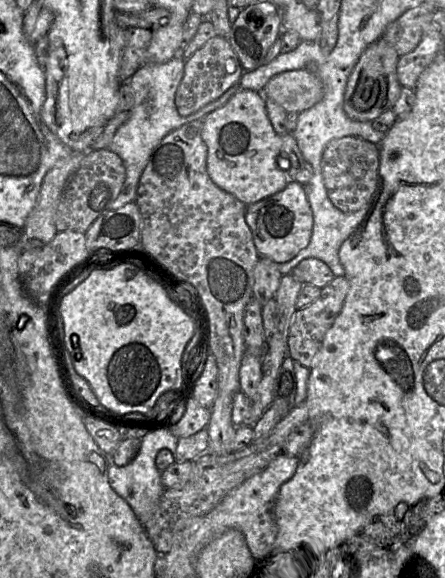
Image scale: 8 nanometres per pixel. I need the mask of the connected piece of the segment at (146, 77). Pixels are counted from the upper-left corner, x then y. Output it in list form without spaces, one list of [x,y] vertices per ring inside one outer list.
[[[175,57],[167,63],[144,63],[129,79],[134,91],[134,107],[129,113],[127,121],[116,132],[111,144],[116,146],[114,151],[122,159],[126,170],[126,178],[120,194],[113,204],[125,206],[130,202],[136,202],[136,192],[143,170],[154,148],[173,130],[203,119],[209,113],[222,107],[240,89],[240,83],[229,88],[221,97],[202,107],[199,111],[189,116],[181,116],[175,104],[175,94],[184,76],[186,58]]]

